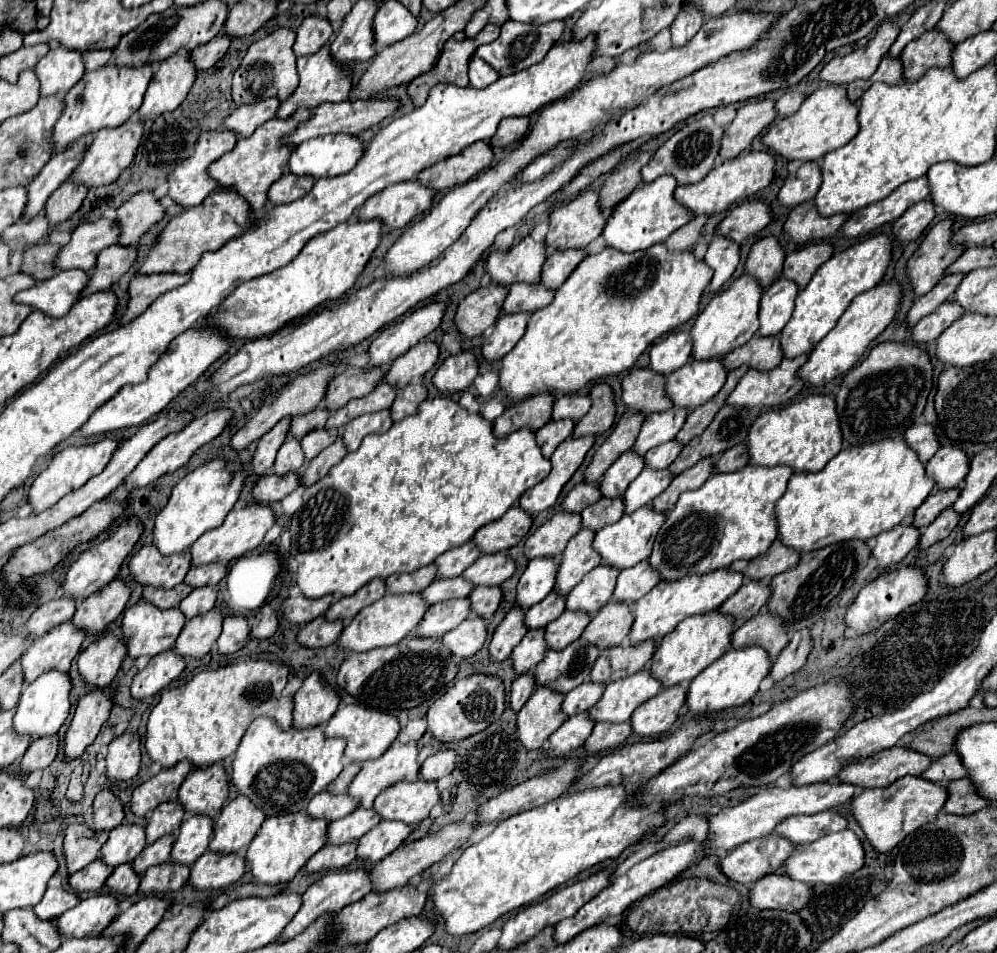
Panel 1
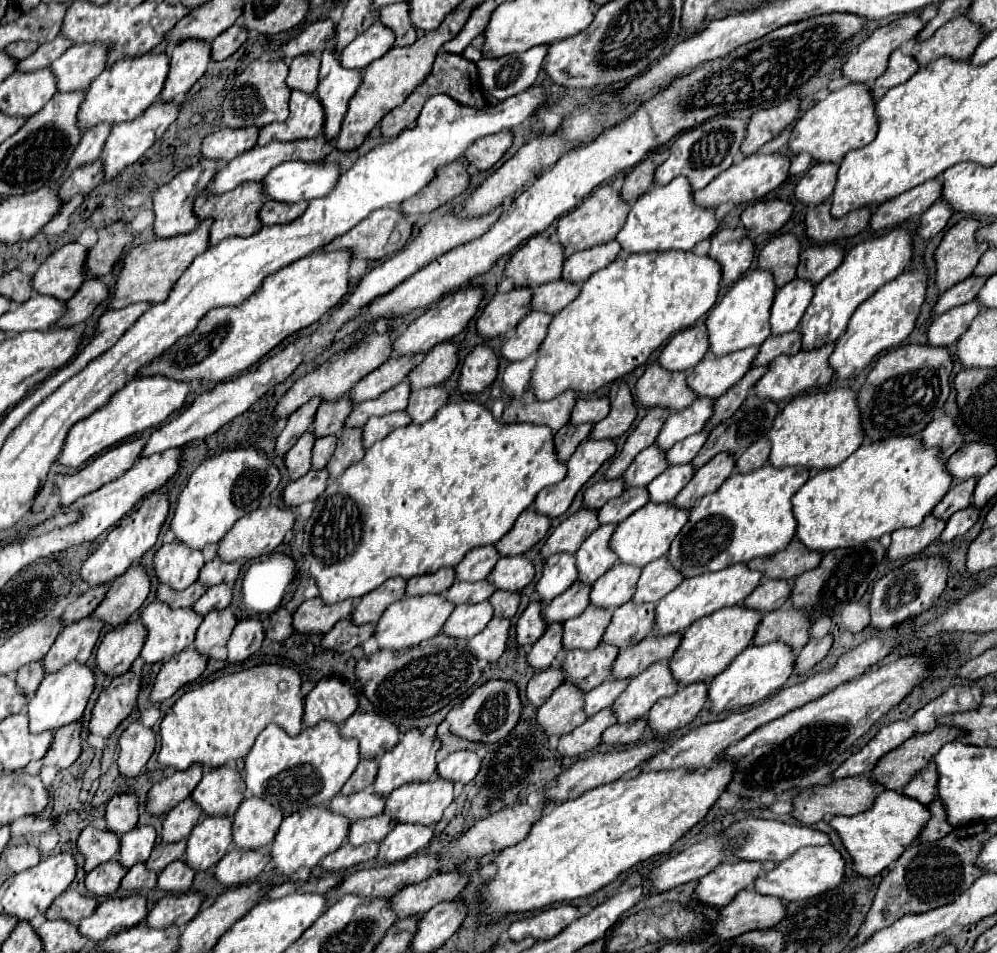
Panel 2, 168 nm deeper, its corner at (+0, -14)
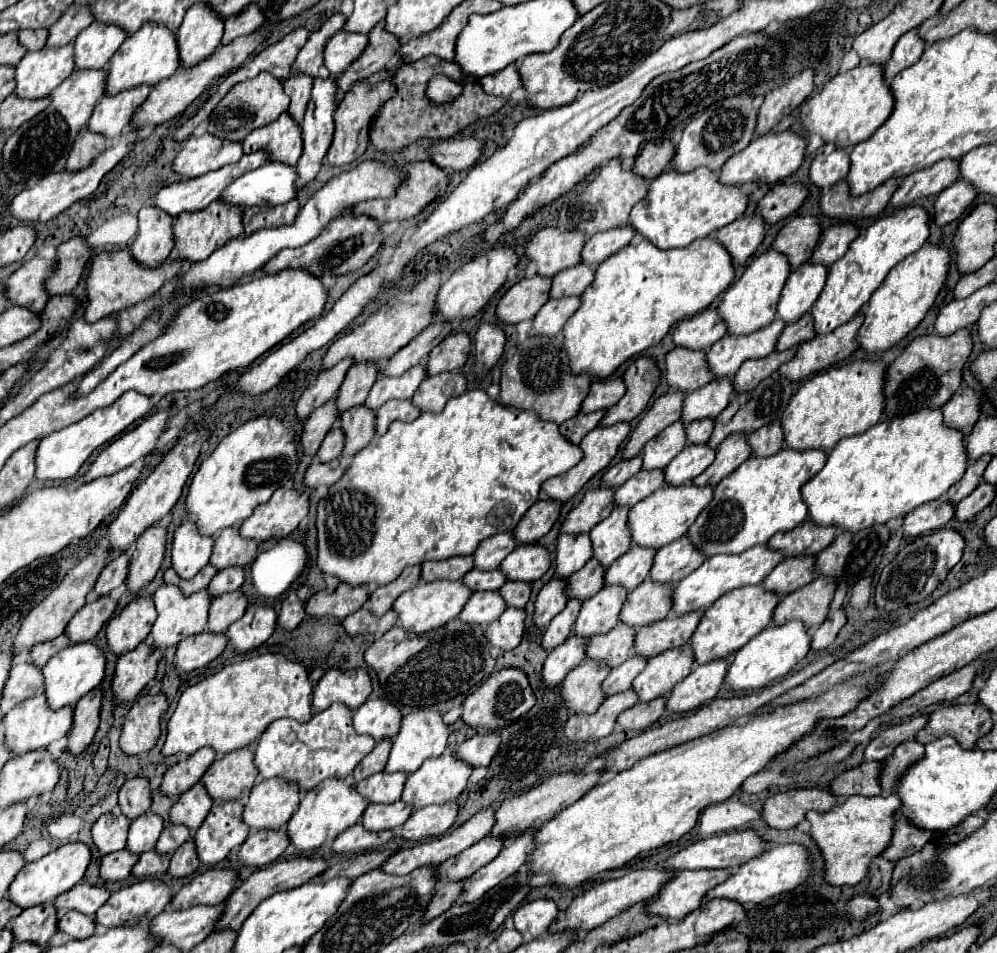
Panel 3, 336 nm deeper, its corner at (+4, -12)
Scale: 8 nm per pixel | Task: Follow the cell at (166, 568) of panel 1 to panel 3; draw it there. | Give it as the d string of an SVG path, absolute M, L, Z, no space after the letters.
M184 519L172 539L172 567L182 579L192 579L204 565L208 565L214 539L198 537L194 523Z

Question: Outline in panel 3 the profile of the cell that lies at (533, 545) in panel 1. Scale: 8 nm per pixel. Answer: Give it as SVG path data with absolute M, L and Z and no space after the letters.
M594 489L584 495L584 499L566 515L560 535L580 535L588 533L598 521L606 519L614 509L614 491L612 489Z

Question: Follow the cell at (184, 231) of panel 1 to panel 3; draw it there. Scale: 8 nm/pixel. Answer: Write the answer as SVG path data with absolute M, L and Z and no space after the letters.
M120 249L120 251L104 251L100 255L96 255L92 259L92 267L88 273L88 307L86 307L86 321L98 321L110 313L118 313L124 311L128 307L134 307L142 301L148 301L154 297L154 293L158 293L158 289L172 281L180 269L182 269L184 261L180 259L166 259L164 263L160 263L158 267L144 267L142 263L138 263L128 249Z

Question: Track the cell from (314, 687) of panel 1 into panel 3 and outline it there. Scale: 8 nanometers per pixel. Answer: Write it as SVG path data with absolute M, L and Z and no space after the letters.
M328 669L312 691L312 711L324 711L332 703L344 703L350 711L358 709L370 695L372 683L364 669Z

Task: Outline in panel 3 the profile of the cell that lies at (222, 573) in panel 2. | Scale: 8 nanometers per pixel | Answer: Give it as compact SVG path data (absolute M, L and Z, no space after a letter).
M230 527L220 531L220 535L214 539L214 551L210 557L210 565L220 569L226 567L244 567L254 561L258 551L256 541L246 541L238 535L238 529Z

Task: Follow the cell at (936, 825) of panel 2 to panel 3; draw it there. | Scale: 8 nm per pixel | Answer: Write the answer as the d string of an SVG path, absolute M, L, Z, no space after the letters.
M904 815L896 817L896 825L894 825L894 837L890 847L882 853L882 857L886 857L888 861L898 861L902 857L914 855L916 851L920 851L930 839L932 839L932 831L920 829L916 825L912 825Z

